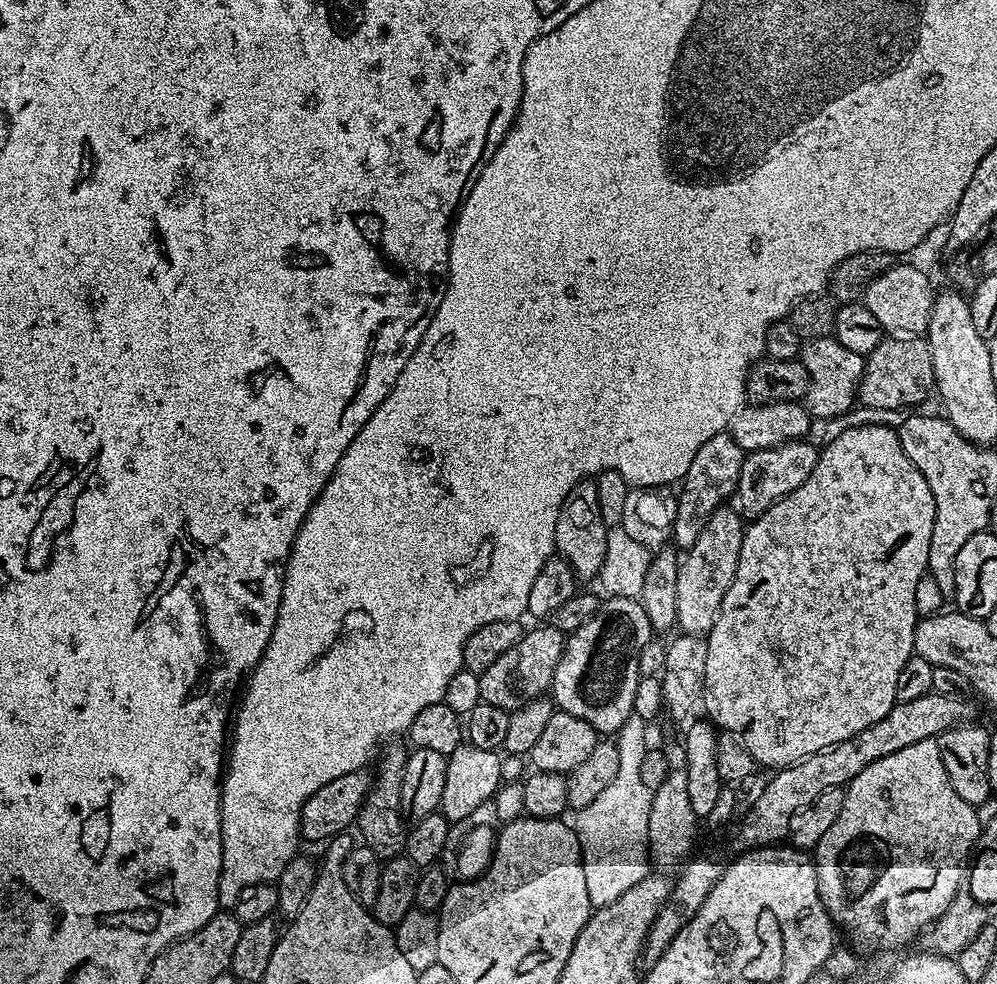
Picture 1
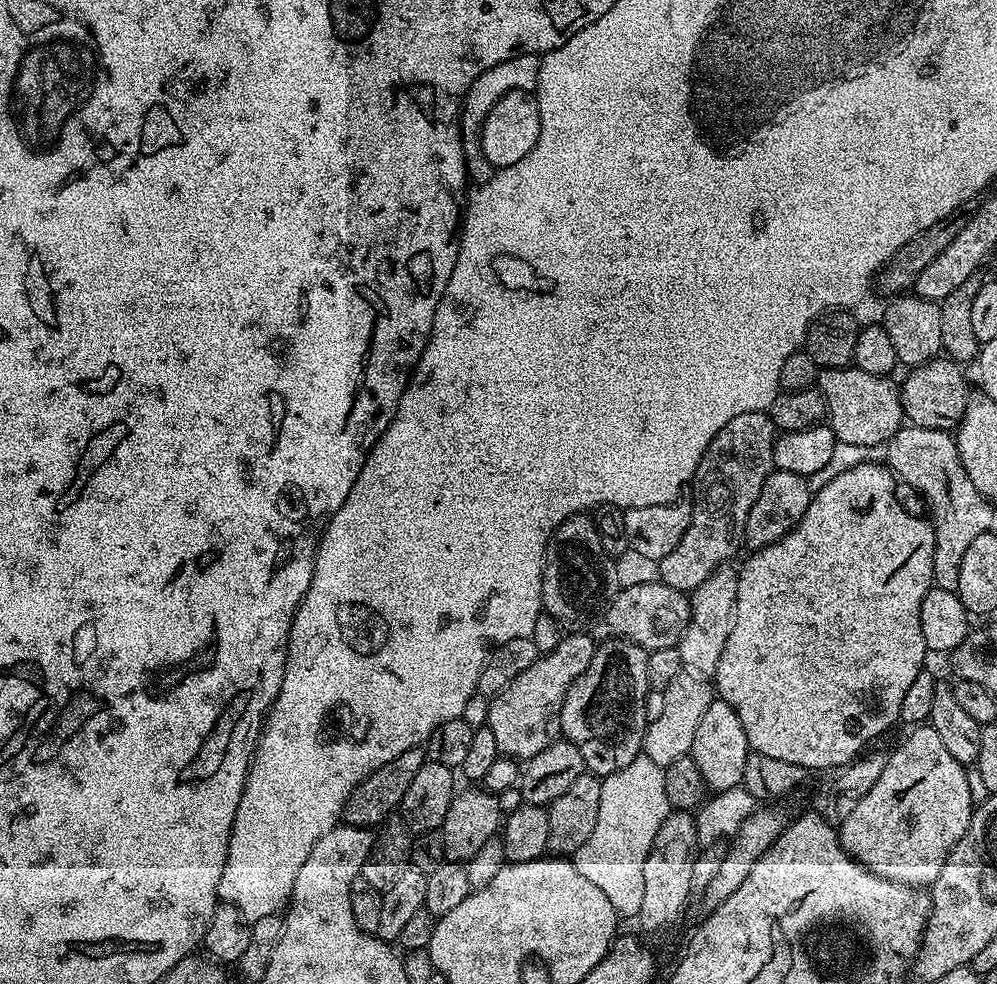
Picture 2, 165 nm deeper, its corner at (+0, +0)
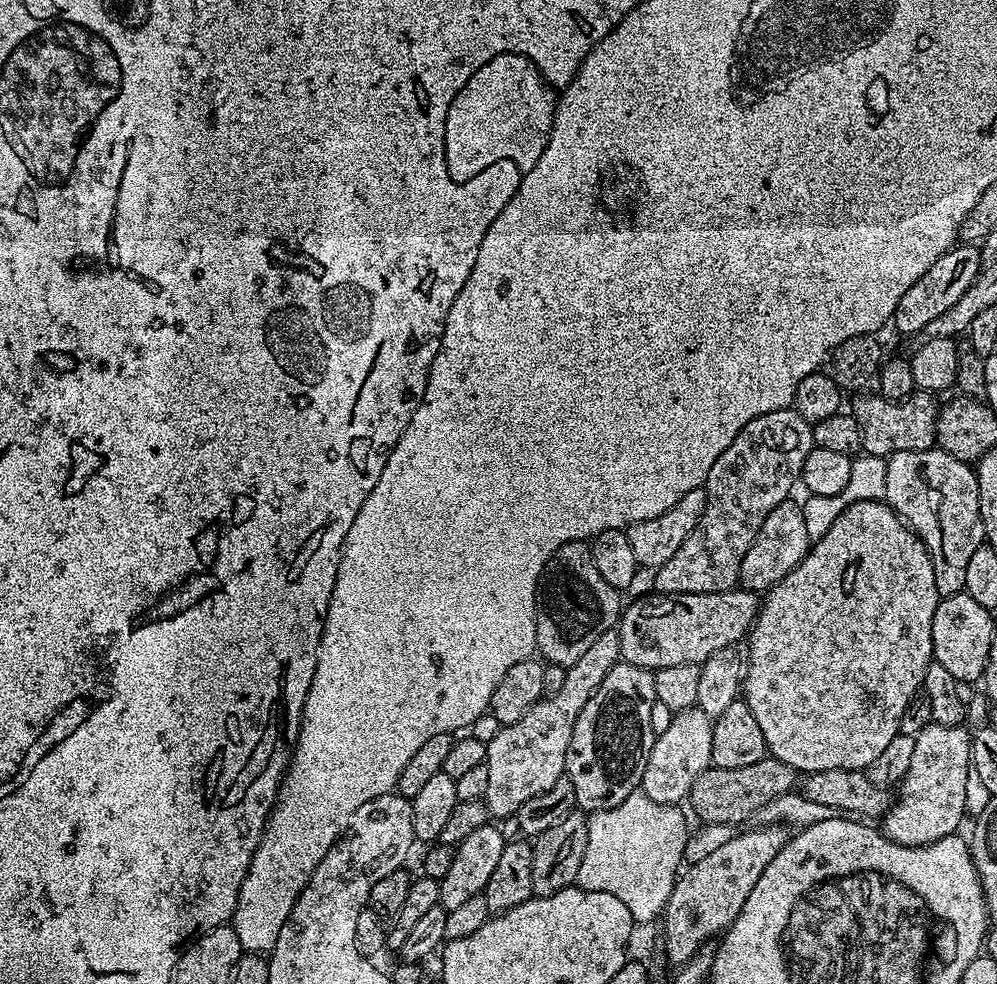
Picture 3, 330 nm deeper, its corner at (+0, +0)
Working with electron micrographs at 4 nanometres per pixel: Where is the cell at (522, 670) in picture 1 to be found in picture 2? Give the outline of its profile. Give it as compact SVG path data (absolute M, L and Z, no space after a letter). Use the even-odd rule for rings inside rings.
M576 630L565 635L554 650L541 655L534 666L522 670L506 690L489 699L486 727L494 734L501 757L527 762L561 735L560 715L566 694L586 666L590 666L590 658L594 658L596 653L597 641L588 634L587 631Z

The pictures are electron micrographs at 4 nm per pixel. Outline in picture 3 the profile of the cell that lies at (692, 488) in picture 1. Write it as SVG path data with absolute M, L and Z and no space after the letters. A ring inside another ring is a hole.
M789 406L782 410L774 410L770 414L762 414L742 430L738 430L738 438L718 454L718 462L710 466L710 474L706 478L703 490L706 494L706 506L698 526L678 546L678 550L668 561L656 569L656 589L660 594L702 594L703 592L725 592L737 587L740 582L742 558L746 558L746 550L754 542L762 522L766 522L766 514L774 510L783 500L793 495L792 487L800 480L800 471L814 447L812 443L812 425Z

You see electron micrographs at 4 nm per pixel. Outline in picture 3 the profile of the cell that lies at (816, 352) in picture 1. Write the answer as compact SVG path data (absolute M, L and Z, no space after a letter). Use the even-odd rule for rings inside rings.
M915 391L904 400L887 400L885 396L861 395L854 415L860 427L860 447L867 455L893 456L902 450L926 450L936 444L936 419L940 413L937 397L931 392Z

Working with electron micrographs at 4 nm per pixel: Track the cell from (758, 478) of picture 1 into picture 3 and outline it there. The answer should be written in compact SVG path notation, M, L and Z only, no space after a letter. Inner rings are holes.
M792 498L783 500L774 506L774 510L770 510L770 514L766 514L766 522L762 522L750 550L746 550L746 558L742 558L739 587L763 594L782 582L782 578L786 578L786 574L790 574L790 570L794 570L794 566L798 566L798 562L802 562L808 553L810 541L806 534L804 509L794 501Z

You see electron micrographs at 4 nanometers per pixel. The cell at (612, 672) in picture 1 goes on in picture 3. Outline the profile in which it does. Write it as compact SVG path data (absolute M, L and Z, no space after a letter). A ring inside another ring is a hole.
M621 662L612 667L606 678L602 678L602 686L598 686L590 702L582 706L582 714L578 714L578 722L574 722L574 734L570 734L570 746L566 750L564 763L566 778L574 786L576 808L579 811L591 814L610 810L638 791L646 762L650 758L650 750L656 741L650 726L650 710L655 701L653 673L649 669Z

